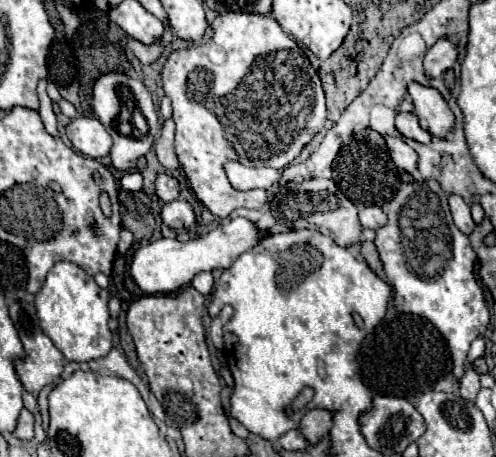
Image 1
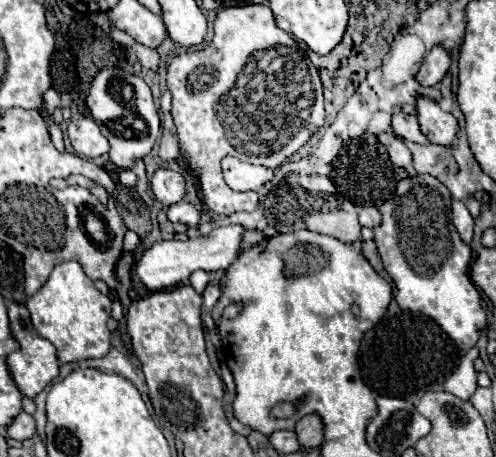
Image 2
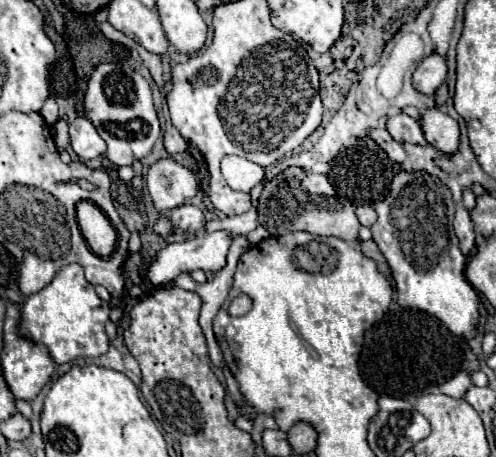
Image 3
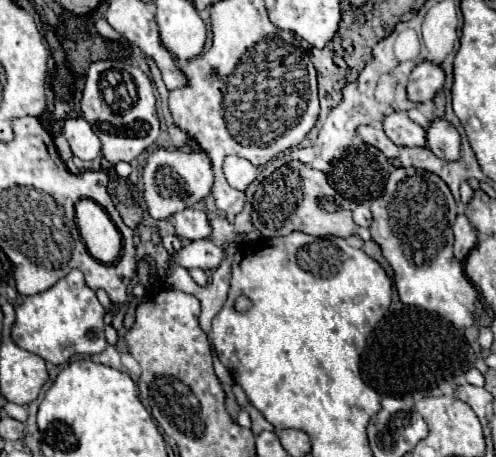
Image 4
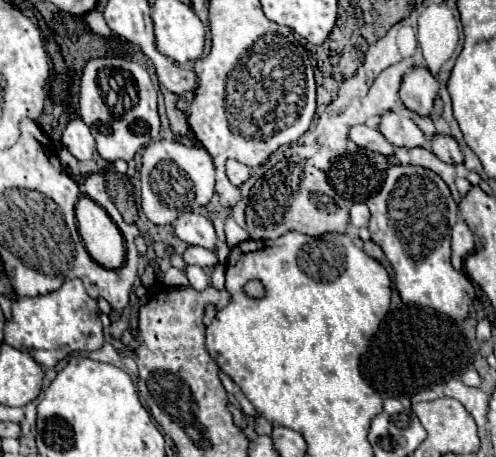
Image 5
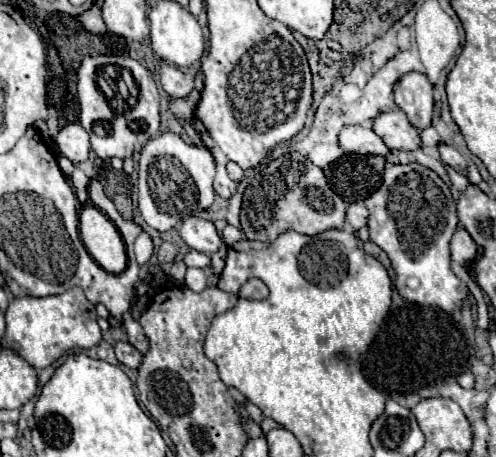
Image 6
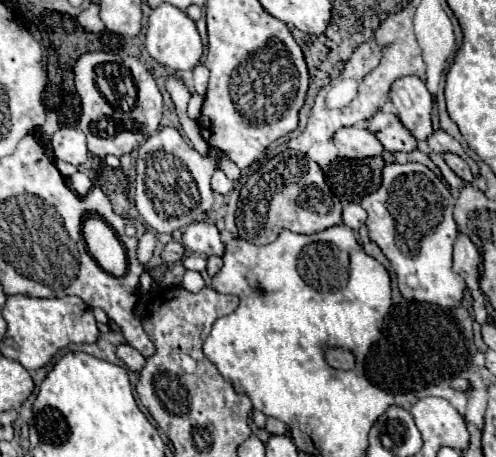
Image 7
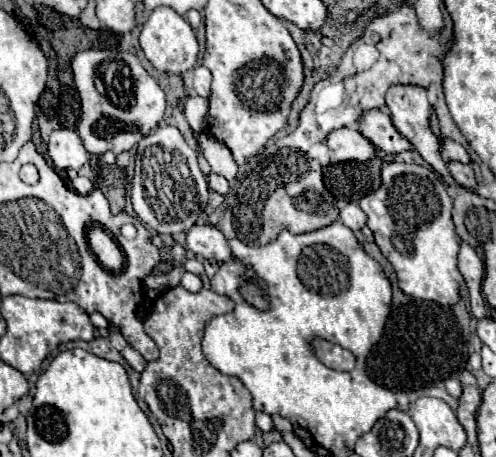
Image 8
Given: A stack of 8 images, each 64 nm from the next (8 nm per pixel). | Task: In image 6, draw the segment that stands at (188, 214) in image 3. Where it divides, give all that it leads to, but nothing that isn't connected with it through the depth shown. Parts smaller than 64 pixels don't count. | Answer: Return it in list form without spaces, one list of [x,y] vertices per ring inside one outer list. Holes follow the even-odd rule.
[[[188,216],[188,220],[182,220],[178,224],[178,234],[190,248],[204,254],[214,254],[222,244],[214,224],[200,216]]]

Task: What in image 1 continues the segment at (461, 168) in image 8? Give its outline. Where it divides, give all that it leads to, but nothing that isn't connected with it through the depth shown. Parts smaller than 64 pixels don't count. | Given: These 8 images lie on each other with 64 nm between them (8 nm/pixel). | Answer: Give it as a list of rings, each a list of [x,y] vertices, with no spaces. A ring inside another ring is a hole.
[[[418,82],[408,84],[408,94],[414,100],[414,112],[420,120],[420,126],[432,136],[446,136],[454,126],[454,114],[442,94],[436,88],[422,86]]]

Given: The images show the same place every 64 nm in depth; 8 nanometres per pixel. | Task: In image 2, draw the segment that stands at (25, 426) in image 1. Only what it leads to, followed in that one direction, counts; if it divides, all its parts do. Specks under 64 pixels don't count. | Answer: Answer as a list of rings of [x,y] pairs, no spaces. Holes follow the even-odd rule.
[[[24,410],[14,418],[14,422],[8,426],[8,436],[14,440],[28,440],[36,432],[36,422],[34,416],[26,414]]]

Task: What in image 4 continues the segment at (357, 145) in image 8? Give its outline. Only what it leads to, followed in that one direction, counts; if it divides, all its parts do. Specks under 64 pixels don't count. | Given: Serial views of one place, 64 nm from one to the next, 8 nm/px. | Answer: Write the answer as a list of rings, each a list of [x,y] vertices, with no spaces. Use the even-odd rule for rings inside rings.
[[[360,126],[360,128],[358,128],[358,134],[360,134],[360,138],[362,138],[366,144],[376,146],[376,148],[382,150],[388,158],[398,158],[398,156],[400,156],[398,146],[384,134],[384,130],[382,130],[380,126]]]

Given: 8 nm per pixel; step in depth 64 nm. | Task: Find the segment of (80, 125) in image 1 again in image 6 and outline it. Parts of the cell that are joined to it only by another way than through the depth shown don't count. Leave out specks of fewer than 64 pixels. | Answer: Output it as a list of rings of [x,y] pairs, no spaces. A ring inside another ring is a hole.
[[[74,122],[68,124],[66,128],[62,128],[56,136],[56,144],[62,156],[66,156],[68,160],[72,160],[74,164],[88,160],[90,154],[90,136],[88,132],[84,132],[84,128]]]

